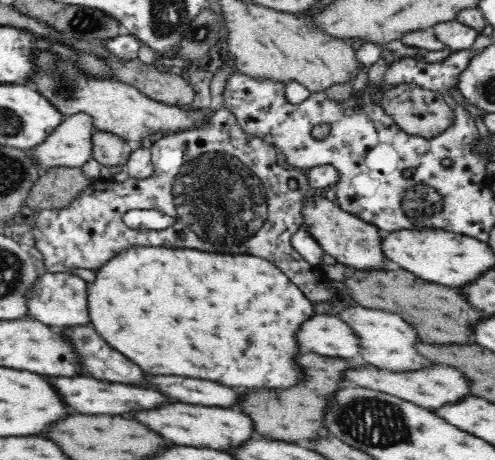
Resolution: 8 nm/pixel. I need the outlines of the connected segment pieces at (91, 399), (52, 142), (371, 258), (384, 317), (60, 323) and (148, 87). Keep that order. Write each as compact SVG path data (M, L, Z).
M56 378L52 380L60 392L64 392L64 398L72 408L76 408L82 414L128 414L128 412L142 412L142 410L156 410L162 406L168 406L174 402L174 398L166 396L162 390L152 388L152 386L142 386L142 384L118 384L118 382L108 382L100 378Z
M88 113L66 116L44 144L31 149L31 154L46 169L55 166L81 168L92 159L92 136L98 132L99 128Z
M320 197L309 202L304 208L304 223L324 247L326 254L337 259L336 262L342 263L348 269L368 272L388 270L388 264L386 264L388 260L383 249L385 232L371 221L365 221L355 213L344 211L336 202Z
M363 306L349 308L350 310L342 312L342 320L348 320L347 323L356 328L355 331L364 344L361 354L364 358L359 358L360 360L380 369L402 373L426 370L436 365L420 353L419 345L423 341L416 325L406 322L406 319L400 318L398 314L388 314L388 311L368 310Z
M65 269L64 272L46 272L36 284L35 292L30 298L31 317L58 328L76 328L78 326L92 326L90 313L88 312L88 296L90 295L90 284Z
M138 58L127 63L112 59L111 67L119 82L139 89L151 100L179 107L194 100L192 87L178 70L160 72L156 66L144 64Z

